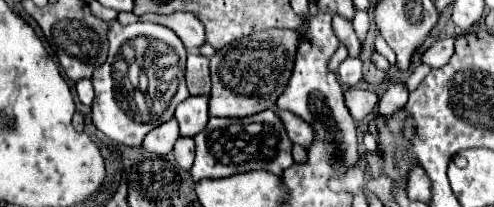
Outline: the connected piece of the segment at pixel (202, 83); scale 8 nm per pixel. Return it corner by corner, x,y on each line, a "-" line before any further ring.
188,55
186,63
186,83
190,95
208,95
210,93
210,71
208,71
210,59
204,55

